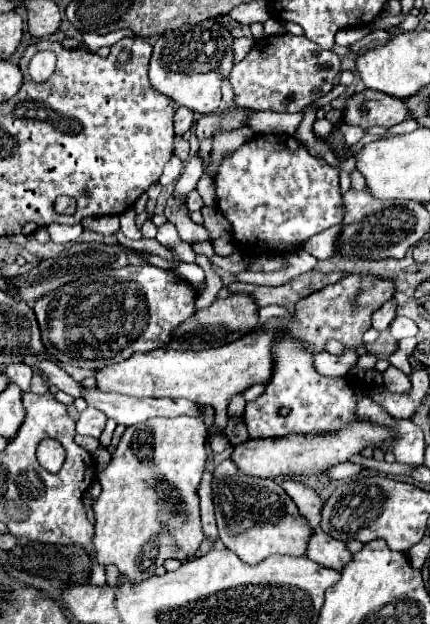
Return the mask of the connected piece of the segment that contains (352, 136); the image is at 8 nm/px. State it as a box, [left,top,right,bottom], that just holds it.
[340,124,366,146]

